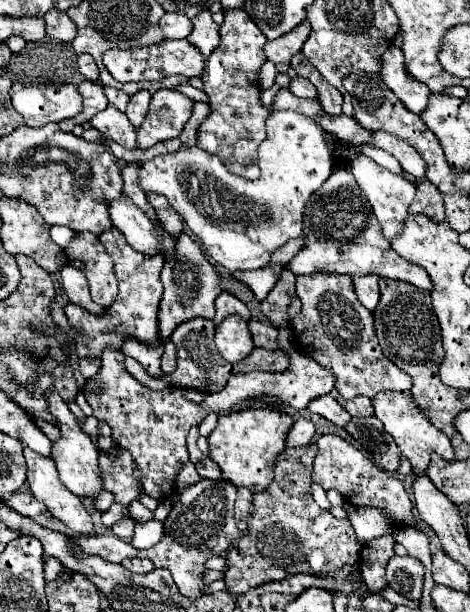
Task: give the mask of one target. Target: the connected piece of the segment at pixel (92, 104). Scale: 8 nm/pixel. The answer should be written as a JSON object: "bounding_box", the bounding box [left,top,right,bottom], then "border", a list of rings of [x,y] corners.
{"bounding_box":[58,80,108,132],"border":[[[84,80],[80,86],[78,86],[78,92],[82,94],[82,112],[80,116],[72,118],[72,120],[62,120],[58,126],[62,132],[72,132],[72,128],[76,124],[84,124],[84,122],[90,122],[94,114],[98,114],[100,110],[104,110],[108,106],[108,100],[102,92],[104,88],[96,82],[90,82],[90,80]]]}

